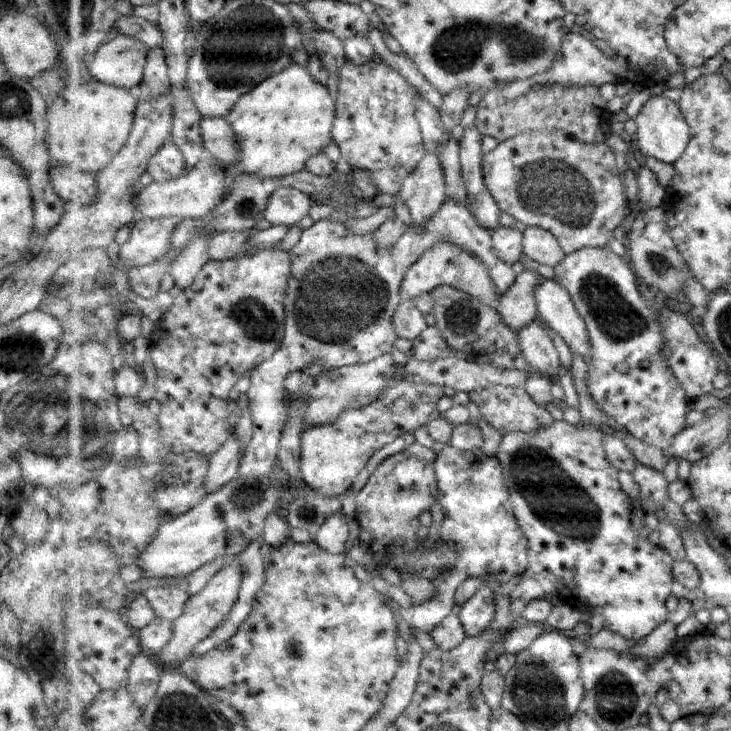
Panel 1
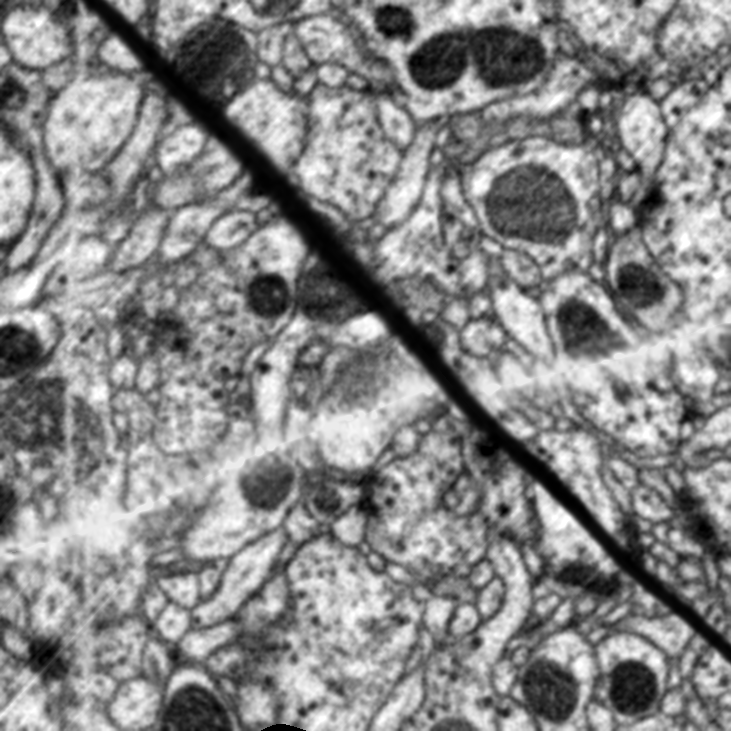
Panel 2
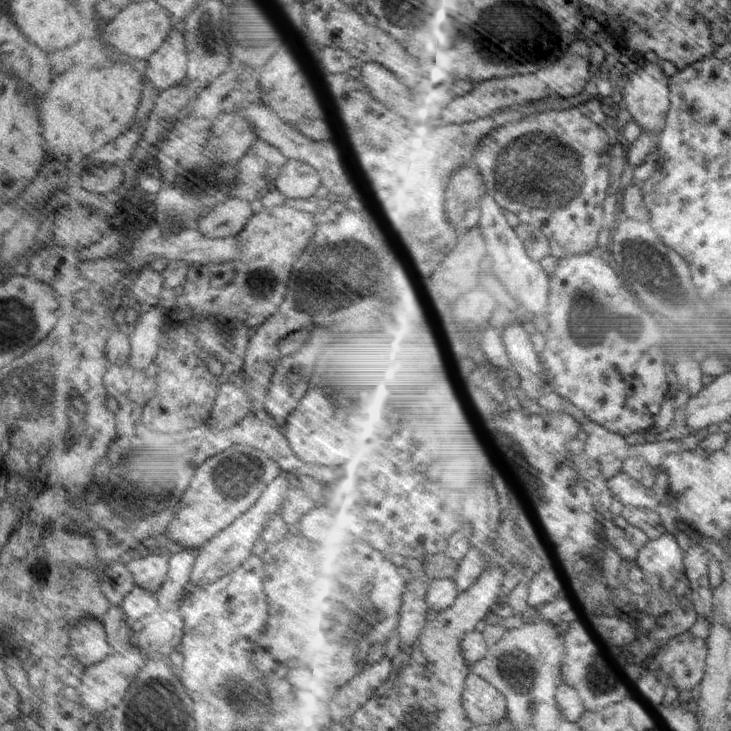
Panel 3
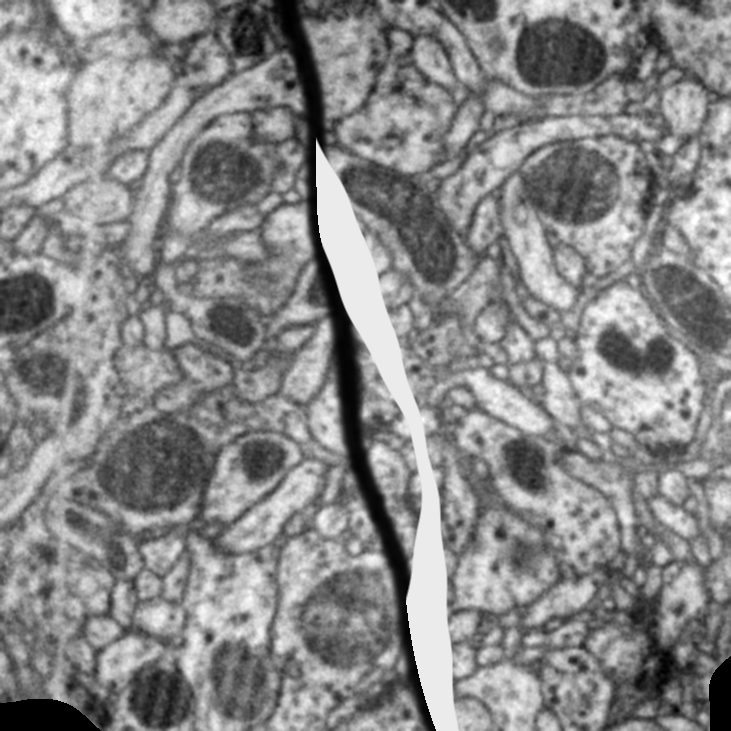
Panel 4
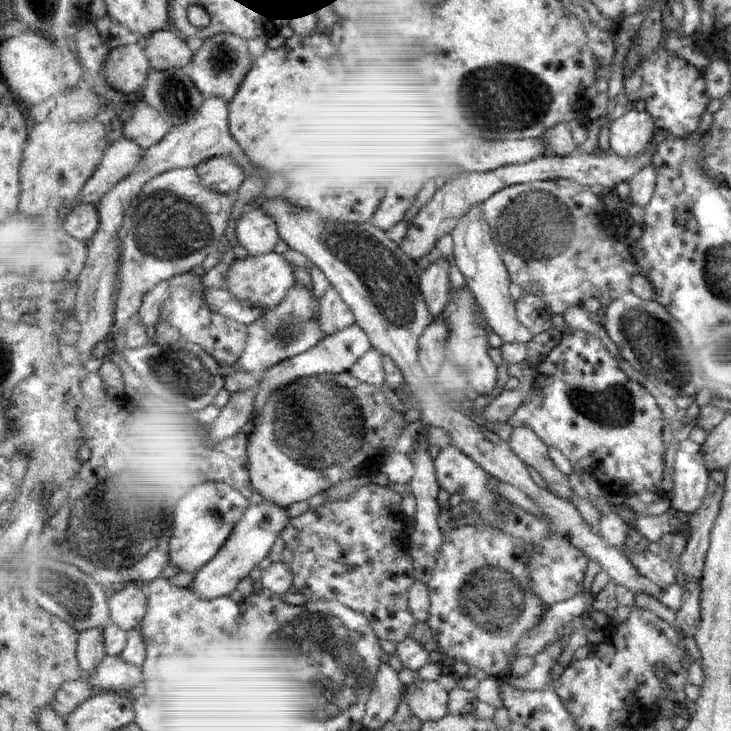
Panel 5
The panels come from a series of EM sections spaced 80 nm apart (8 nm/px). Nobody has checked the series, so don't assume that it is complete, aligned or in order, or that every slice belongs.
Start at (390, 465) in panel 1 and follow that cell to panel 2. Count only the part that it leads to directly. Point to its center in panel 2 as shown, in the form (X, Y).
(406, 523)

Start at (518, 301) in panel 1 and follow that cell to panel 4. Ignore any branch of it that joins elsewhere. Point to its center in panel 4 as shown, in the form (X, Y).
(492, 325)

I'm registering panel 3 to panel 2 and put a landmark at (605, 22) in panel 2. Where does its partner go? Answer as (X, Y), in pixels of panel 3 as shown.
(616, 0)

